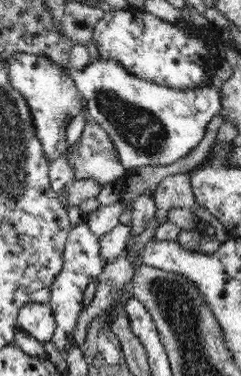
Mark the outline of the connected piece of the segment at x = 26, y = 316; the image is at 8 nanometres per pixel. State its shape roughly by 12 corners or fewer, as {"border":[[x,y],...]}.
{"border":[[26,303],[16,326],[42,344],[56,328],[48,304]]}

